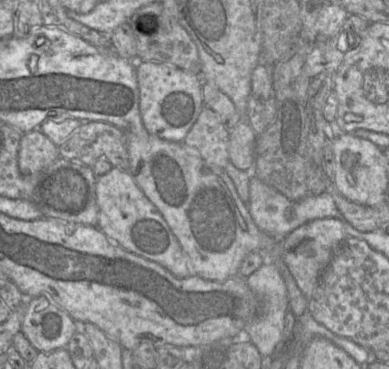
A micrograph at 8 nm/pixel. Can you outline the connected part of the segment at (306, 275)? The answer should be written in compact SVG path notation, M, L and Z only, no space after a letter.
M126 132L129 155L129 173L145 196L158 208L172 233L179 241L189 260L193 274L203 279L222 282L238 275L244 258L251 252L260 252L264 260L281 259L296 281L298 288L309 299L338 245L348 236L343 223L336 218L314 219L307 222L281 240L261 231L253 222L248 206L240 199L225 168L207 164L199 154L184 142L172 142L149 134L138 136Z

